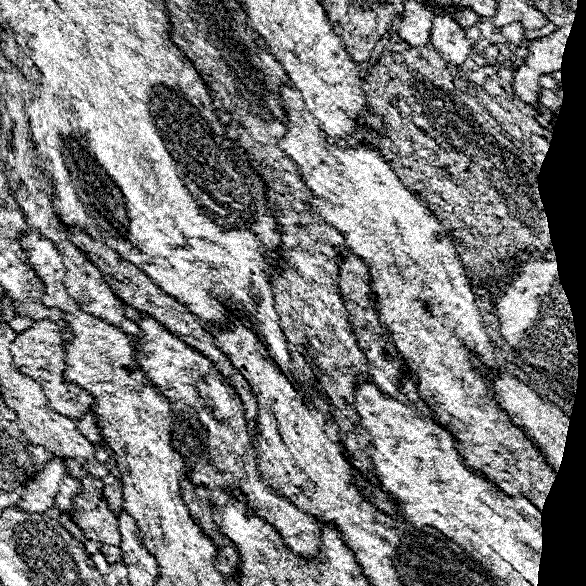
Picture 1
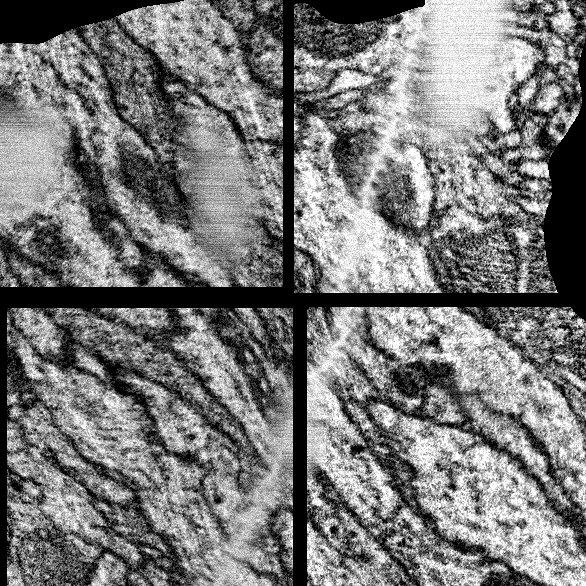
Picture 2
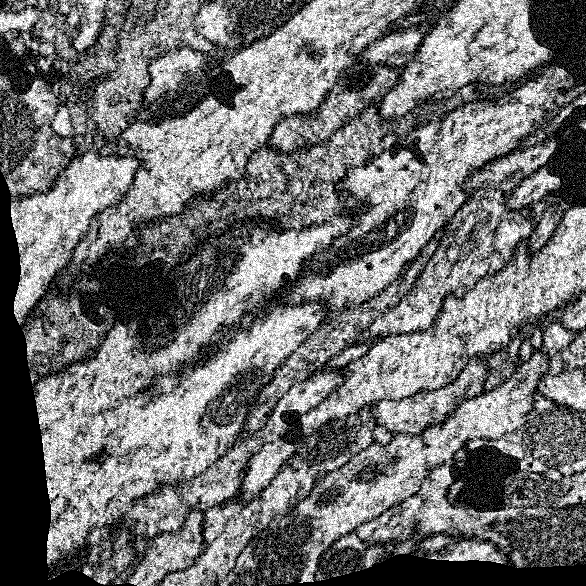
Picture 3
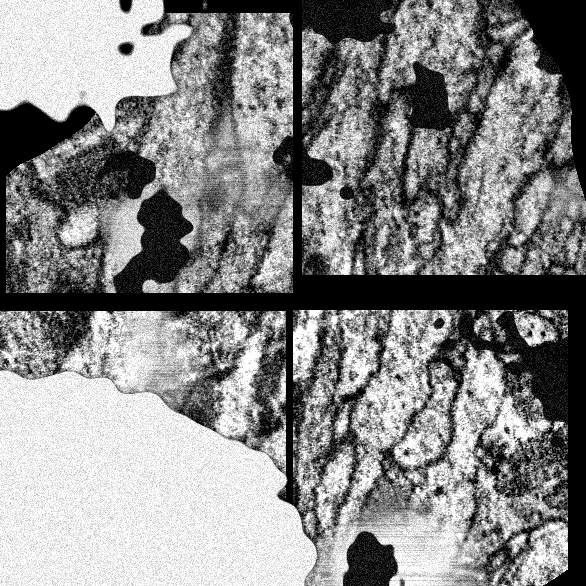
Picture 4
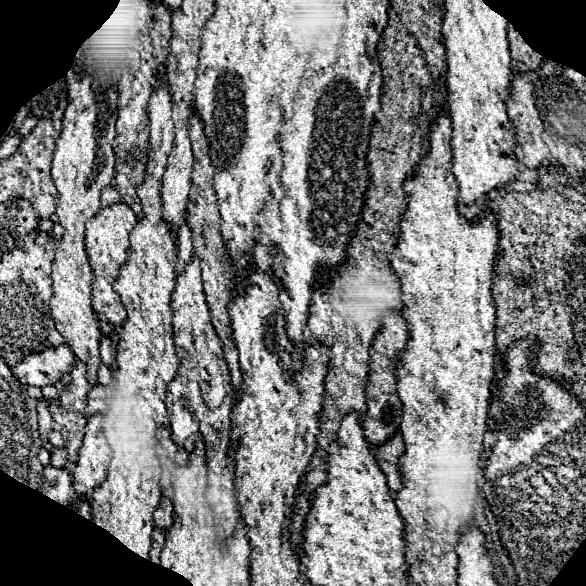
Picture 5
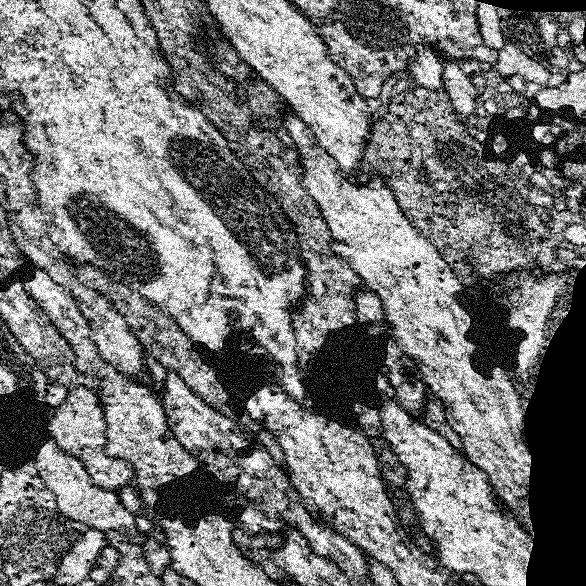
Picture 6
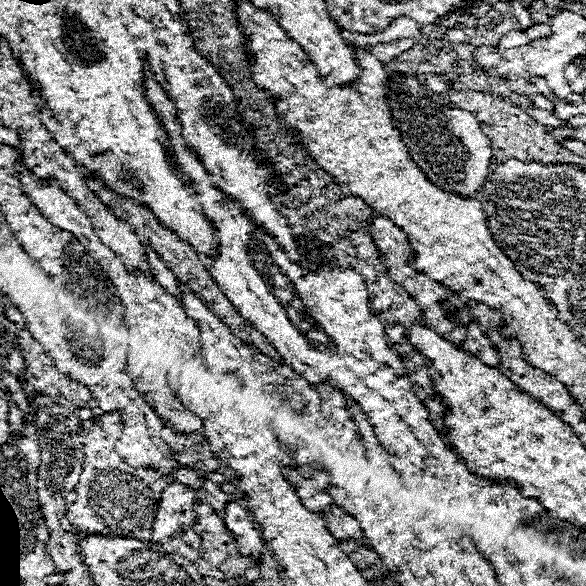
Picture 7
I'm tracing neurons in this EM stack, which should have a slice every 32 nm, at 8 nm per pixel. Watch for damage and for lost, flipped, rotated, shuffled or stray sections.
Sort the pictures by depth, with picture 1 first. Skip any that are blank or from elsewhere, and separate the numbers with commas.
1, 6, 5, 4, 3, 2, 7

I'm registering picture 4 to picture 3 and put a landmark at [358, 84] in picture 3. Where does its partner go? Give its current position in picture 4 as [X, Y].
[217, 200]

